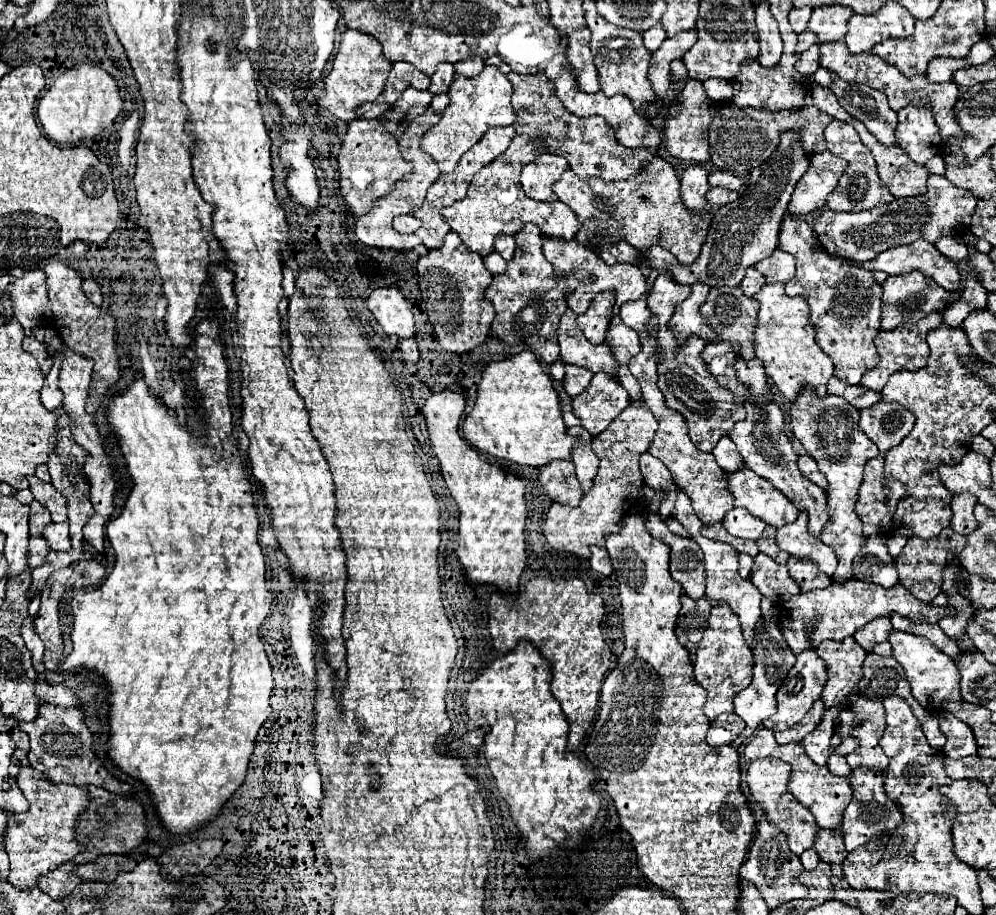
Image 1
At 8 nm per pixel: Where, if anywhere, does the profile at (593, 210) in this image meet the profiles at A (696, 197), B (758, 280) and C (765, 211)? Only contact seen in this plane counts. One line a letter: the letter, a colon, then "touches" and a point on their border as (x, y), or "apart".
A: touches (683, 201)
B: apart
C: touches (664, 248)

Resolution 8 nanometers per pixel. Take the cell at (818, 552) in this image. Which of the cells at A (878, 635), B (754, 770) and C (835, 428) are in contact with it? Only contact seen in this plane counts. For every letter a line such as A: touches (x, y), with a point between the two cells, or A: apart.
A: apart
B: apart
C: touches (833, 550)

